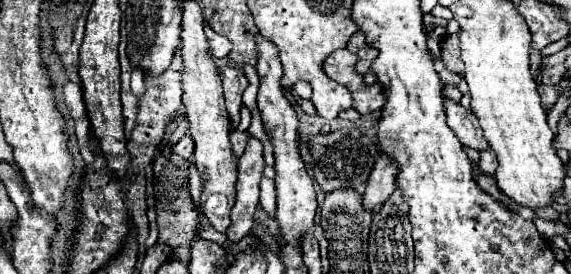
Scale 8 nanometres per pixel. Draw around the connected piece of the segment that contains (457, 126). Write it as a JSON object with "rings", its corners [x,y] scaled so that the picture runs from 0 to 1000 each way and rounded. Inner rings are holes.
{"rings":[[[788,361],[778,369],[778,391],[781,391],[785,456],[799,485],[799,500],[809,515],[809,529],[827,536],[834,551],[855,544],[855,515],[844,493],[844,471],[837,456],[837,434],[830,427],[827,405],[816,405],[806,376],[795,376]]]}

